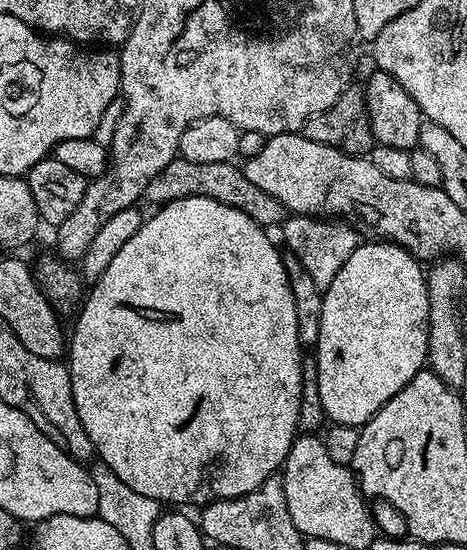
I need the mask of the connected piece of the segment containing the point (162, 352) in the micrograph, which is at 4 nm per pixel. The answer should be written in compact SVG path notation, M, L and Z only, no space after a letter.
M189 196L162 204L156 211L159 212L152 219L151 216L144 218L141 229L137 229L137 233L125 241L125 246L118 251L117 257L113 257L109 269L94 280L92 287L95 288L86 292L78 308L79 320L75 323L75 332L69 335L69 370L77 417L81 417L85 433L89 433L98 462L121 477L129 489L137 489L137 493L145 497L156 499L163 505L206 505L216 499L241 497L257 489L261 481L282 468L299 431L304 352L297 333L297 309L289 289L288 264L283 263L274 241L267 236L270 234L263 227L227 204L209 197Z

